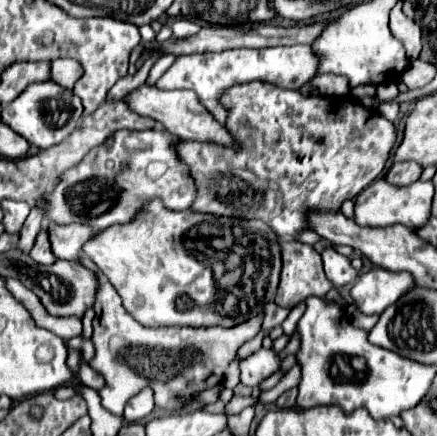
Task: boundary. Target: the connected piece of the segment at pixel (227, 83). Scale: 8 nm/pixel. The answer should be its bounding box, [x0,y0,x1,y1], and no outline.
[156,46,318,122]

